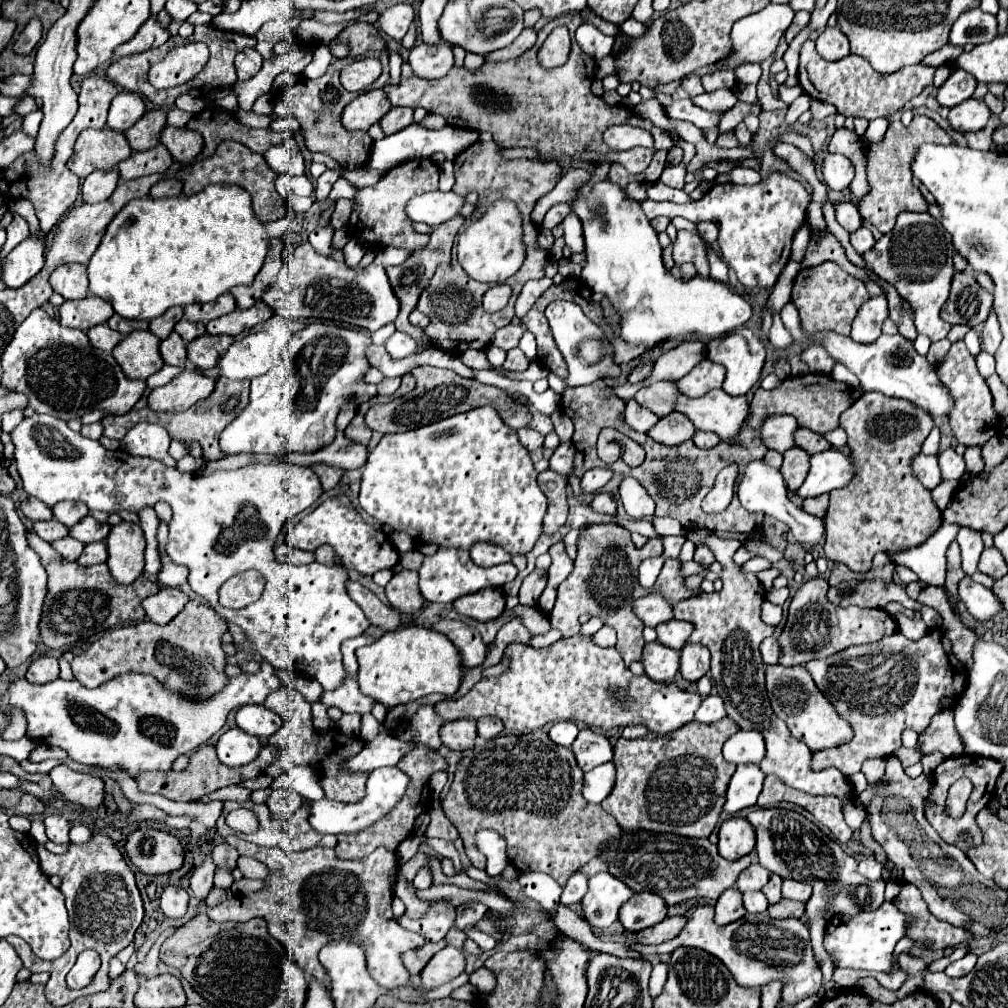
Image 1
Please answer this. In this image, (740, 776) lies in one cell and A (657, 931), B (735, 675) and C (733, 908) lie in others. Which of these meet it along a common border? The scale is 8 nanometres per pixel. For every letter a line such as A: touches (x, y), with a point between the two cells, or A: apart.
A: apart
B: touches (761, 770)
C: apart

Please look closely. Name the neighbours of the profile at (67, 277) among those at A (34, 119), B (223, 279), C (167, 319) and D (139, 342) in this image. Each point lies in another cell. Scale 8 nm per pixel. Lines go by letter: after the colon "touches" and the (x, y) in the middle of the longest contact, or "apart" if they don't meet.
A: apart
B: touches (88, 279)
C: apart
D: apart

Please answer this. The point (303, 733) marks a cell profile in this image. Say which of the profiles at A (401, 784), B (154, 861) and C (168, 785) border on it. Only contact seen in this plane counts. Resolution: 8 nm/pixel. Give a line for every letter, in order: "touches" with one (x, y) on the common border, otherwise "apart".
A: touches (351, 802)
B: apart
C: touches (274, 757)

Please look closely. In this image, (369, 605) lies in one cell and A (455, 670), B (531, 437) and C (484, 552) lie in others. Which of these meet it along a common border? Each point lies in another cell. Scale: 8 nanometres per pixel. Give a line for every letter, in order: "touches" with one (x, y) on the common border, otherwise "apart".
A: touches (393, 630)
B: apart
C: apart

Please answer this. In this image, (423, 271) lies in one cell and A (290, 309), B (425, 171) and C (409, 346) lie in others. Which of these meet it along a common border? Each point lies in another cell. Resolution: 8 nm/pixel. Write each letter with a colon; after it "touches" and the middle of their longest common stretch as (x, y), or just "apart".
A: touches (392, 292)
B: touches (424, 245)
C: touches (407, 333)

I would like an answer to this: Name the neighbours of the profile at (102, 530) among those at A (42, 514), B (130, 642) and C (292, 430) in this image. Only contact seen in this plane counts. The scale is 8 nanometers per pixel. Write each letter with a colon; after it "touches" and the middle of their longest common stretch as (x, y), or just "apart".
A: apart
B: apart
C: apart

